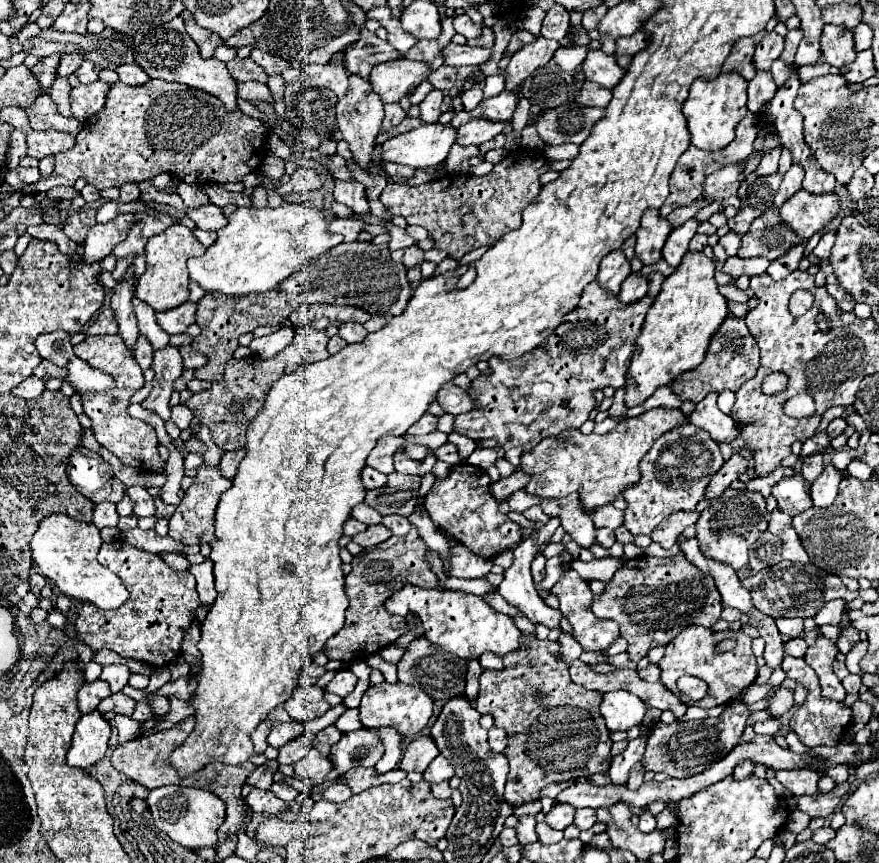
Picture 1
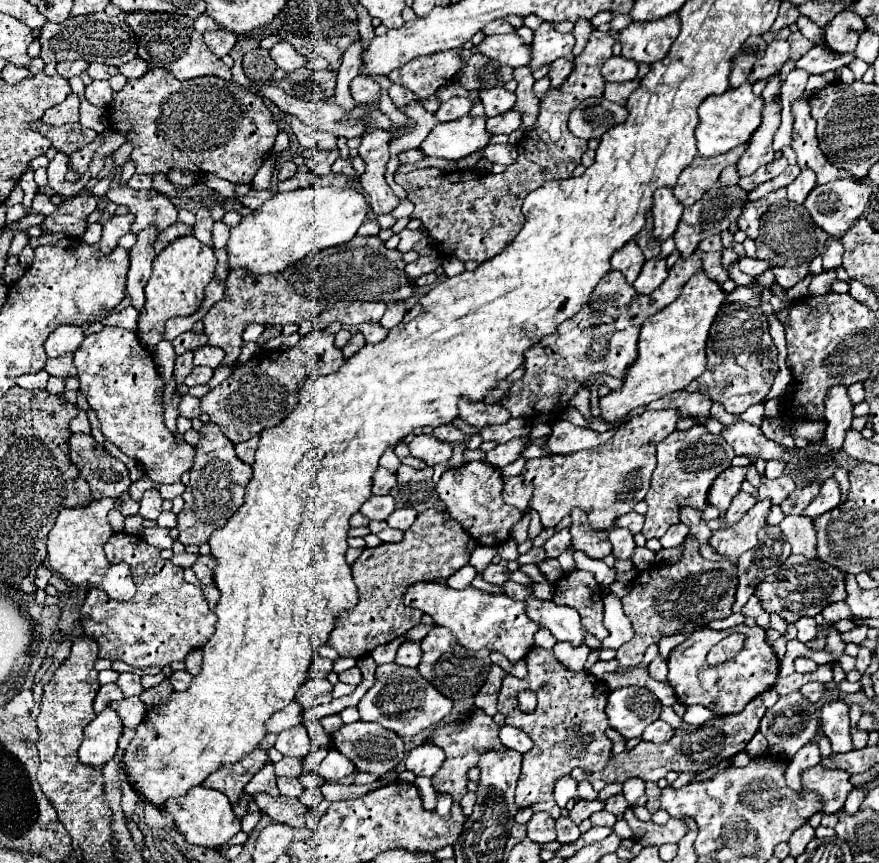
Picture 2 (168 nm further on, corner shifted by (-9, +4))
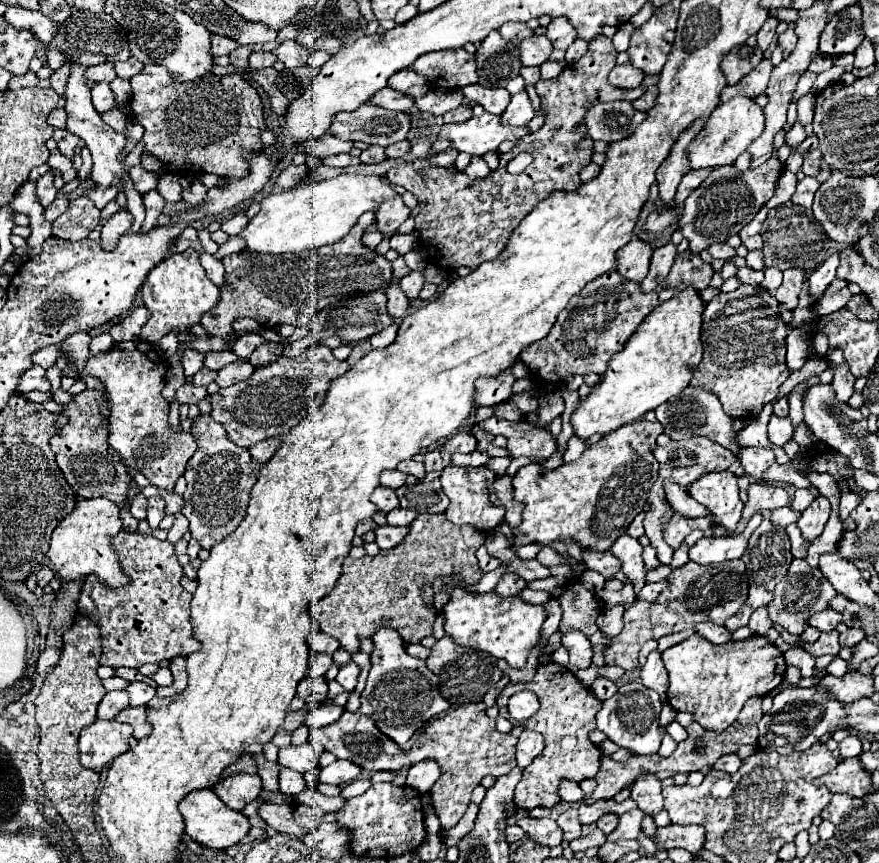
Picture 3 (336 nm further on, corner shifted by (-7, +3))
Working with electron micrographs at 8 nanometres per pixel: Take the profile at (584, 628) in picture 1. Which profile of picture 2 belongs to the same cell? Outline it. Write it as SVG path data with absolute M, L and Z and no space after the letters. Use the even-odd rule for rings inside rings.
M574 570L560 582L562 584L556 586L554 592L554 602L560 606L576 608L584 622L584 628L598 640L604 640L608 636L608 630L602 624L602 588L596 584L594 574Z

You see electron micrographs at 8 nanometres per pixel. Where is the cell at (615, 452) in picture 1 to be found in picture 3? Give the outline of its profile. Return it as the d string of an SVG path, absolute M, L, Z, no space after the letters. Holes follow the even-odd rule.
M636 421L604 435L572 463L548 471L538 463L520 467L512 479L512 487L514 499L524 503L524 511L522 523L512 529L514 547L532 541L548 545L554 539L574 539L580 547L608 551L646 505L648 491L660 469L652 453L658 435L662 435L660 421Z

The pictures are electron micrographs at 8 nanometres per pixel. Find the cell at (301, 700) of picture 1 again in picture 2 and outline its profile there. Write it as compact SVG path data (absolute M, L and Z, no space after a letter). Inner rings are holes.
M308 678L296 692L296 702L304 710L312 710L318 704L332 700L332 684L320 678Z

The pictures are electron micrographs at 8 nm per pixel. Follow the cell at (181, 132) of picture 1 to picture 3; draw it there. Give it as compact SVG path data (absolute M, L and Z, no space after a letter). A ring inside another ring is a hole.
M144 65L144 69L134 75L130 79L132 83L132 97L130 97L130 103L128 103L128 109L130 109L130 117L136 119L142 127L144 127L144 137L142 137L142 143L144 143L144 153L148 155L154 155L158 157L166 167L168 171L176 173L176 175L186 175L186 177L194 177L194 175L202 175L202 173L214 173L218 177L230 177L230 179L242 179L248 175L248 157L256 151L260 151L264 147L262 139L260 139L260 133L266 129L266 121L264 121L264 111L262 111L262 101L260 101L260 95L256 93L256 89L252 87L250 81L244 81L240 75L224 75L224 77L218 77L218 75L204 75L204 77L198 77L194 81L186 81L186 83L178 83L170 77L168 69L162 67L162 65Z

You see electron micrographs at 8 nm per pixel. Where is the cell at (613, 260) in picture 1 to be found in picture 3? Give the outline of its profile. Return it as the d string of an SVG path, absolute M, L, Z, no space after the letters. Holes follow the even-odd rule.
M632 237L630 243L626 243L622 249L618 249L616 271L622 273L622 277L640 283L648 273L650 257L652 257L652 247L646 241Z

